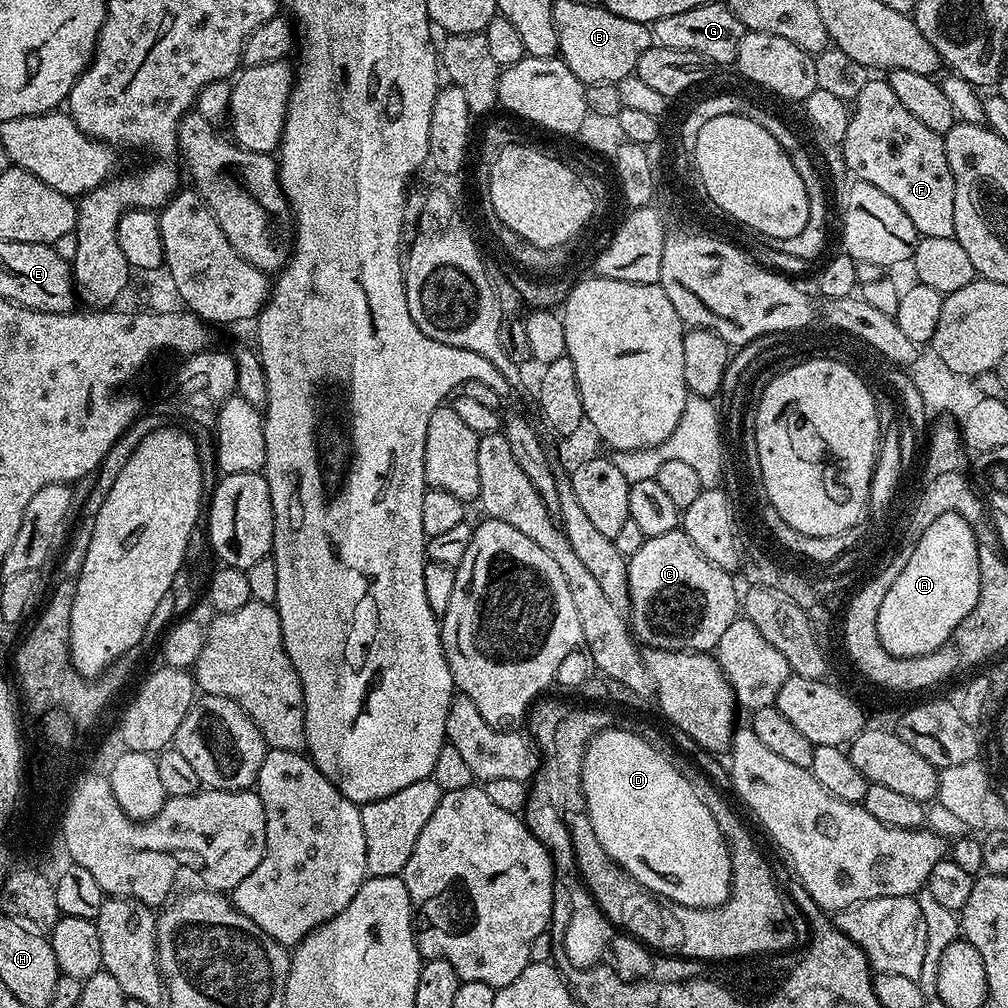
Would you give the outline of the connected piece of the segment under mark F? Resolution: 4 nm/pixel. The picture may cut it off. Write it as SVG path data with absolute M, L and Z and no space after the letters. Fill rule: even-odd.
M870 78L851 105L846 138L842 145L844 164L856 180L878 186L890 194L914 222L920 236L950 238L954 230L954 174L946 162L943 135L918 122L890 90L887 79Z

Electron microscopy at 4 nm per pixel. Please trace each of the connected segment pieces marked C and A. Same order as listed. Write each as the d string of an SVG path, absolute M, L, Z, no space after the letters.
M682 530L649 536L628 562L628 607L630 627L635 639L648 648L671 652L711 653L722 638L726 626L738 619L738 592L733 573L714 566L690 542Z
M954 512L941 514L927 527L928 536L922 538L920 548L912 556L912 564L904 571L904 576L896 579L896 589L888 595L884 615L880 621L882 639L888 643L893 656L920 656L943 649L951 641L956 620L972 608L972 600L978 600L980 581L976 579L979 568L979 546L970 522Z

